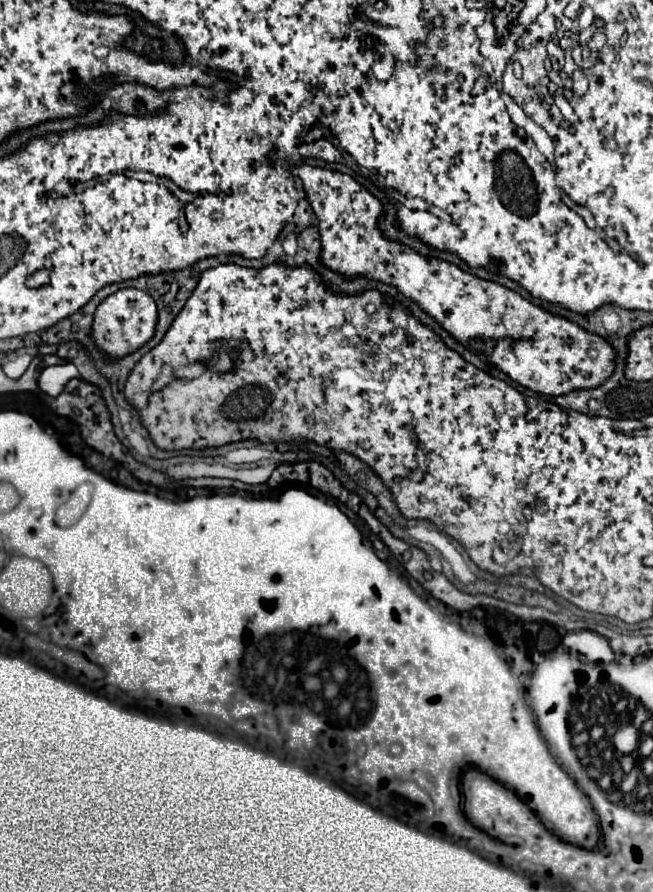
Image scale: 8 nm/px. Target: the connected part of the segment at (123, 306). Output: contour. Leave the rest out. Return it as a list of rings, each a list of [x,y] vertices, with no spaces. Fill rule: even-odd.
[[[120,289],[98,305],[90,337],[104,355],[130,355],[130,351],[136,351],[138,347],[142,347],[152,339],[156,323],[158,323],[158,309],[154,299],[146,291]]]

